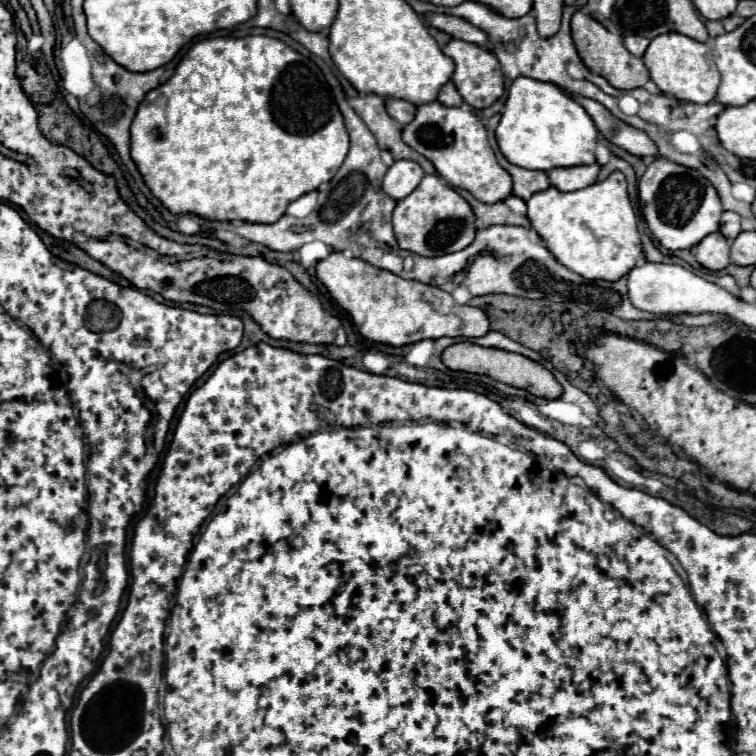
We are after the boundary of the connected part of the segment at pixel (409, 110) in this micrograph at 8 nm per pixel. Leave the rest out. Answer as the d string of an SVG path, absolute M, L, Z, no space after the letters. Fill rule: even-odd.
M388 99L386 109L388 109L390 117L394 117L398 123L406 125L406 123L410 123L414 119L416 105L412 105L410 101L402 101L402 99Z

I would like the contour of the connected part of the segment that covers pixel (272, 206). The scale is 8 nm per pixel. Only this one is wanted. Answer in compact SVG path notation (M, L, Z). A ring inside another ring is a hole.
M248 35L242 39L212 37L212 39L202 39L202 41L194 43L190 47L190 51L178 63L174 75L164 85L152 89L142 99L138 113L132 121L130 135L132 135L130 155L136 161L146 185L172 213L176 213L176 215L194 213L204 219L216 219L216 221L240 219L240 221L250 221L250 223L276 223L292 201L296 201L298 197L302 197L310 191L316 191L322 183L330 181L336 175L338 167L342 165L342 161L348 153L348 145L350 145L342 113L340 113L336 101L332 99L330 87L328 87L322 71L318 69L318 65L312 59L308 59L308 57L300 55L298 51L294 51L292 47L288 47L286 43L266 35Z

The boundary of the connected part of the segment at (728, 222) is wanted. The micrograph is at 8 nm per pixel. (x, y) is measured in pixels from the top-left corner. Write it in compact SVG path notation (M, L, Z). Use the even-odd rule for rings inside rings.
M724 211L722 221L720 221L720 233L726 239L736 239L736 235L742 231L740 227L740 215L734 211Z

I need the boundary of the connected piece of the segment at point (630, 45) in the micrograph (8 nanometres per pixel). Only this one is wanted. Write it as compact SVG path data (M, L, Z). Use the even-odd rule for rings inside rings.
M640 35L624 37L624 45L626 45L626 49L628 49L632 55L636 55L636 57L642 57L642 55L644 55L648 43L650 43L650 41L648 41L646 37L640 37Z

